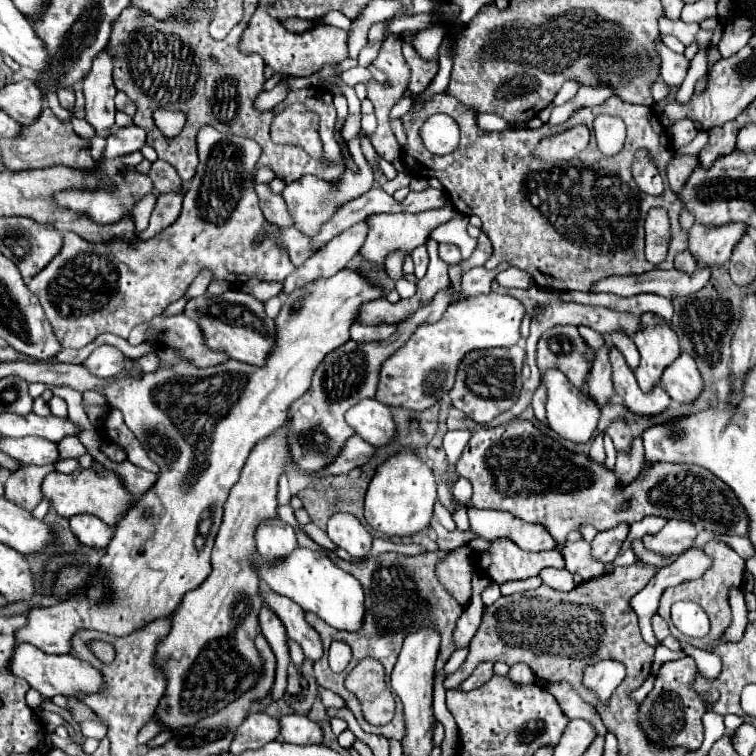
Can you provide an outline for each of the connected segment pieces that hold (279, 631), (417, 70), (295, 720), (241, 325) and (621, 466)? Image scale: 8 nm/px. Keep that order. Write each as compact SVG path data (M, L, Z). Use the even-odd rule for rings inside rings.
M267 607L261 609L259 613L259 623L261 623L261 633L265 635L267 643L271 645L275 657L277 657L277 677L273 685L273 701L277 701L285 693L287 685L287 667L289 667L289 647L287 647L287 633L283 623L275 613L271 613Z
M405 31L402 33L403 36L403 55L405 55L405 59L407 59L407 63L409 63L409 67L411 67L411 81L409 81L409 91L413 93L413 95L419 95L429 83L431 83L431 79L435 77L435 73L437 73L437 63L429 63L429 61L425 61L425 59L421 59L415 51L413 51L413 47L411 47L411 39L410 36L413 34L413 31Z
M285 715L281 721L281 739L287 743L319 743L321 741L321 727L307 717L301 715Z
M227 291L223 295L211 297L201 295L191 299L183 311L189 319L197 321L205 339L205 345L211 351L223 351L229 359L237 359L249 365L263 365L267 353L275 341L275 325L263 311L263 303L245 295L241 291Z
M635 437L629 451L619 451L617 453L615 471L617 471L617 477L621 479L621 483L631 483L631 479L635 479L639 475L643 459L645 457L643 457L641 437Z

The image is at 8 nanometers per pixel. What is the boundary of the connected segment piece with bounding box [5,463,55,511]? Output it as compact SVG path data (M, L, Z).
M55 463L41 465L41 467L29 465L29 467L21 467L21 469L13 471L5 483L5 499L33 511L39 505L39 501L43 499L39 485L41 485L43 477L51 471L55 471Z

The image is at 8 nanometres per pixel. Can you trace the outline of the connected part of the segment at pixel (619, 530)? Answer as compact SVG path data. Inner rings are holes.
M619 523L617 527L613 529L607 529L607 531L599 531L591 543L593 547L593 555L597 559L601 559L603 563L611 563L615 557L617 557L617 551L623 543L623 539L627 537L629 533L629 525L627 523Z

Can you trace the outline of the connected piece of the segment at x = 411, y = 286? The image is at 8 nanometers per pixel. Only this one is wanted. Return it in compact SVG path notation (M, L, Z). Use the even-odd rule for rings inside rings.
M399 279L397 281L397 285L395 285L395 289L399 291L399 295L401 295L401 299L407 299L407 297L413 297L415 295L415 283L413 281L407 281L407 279Z

